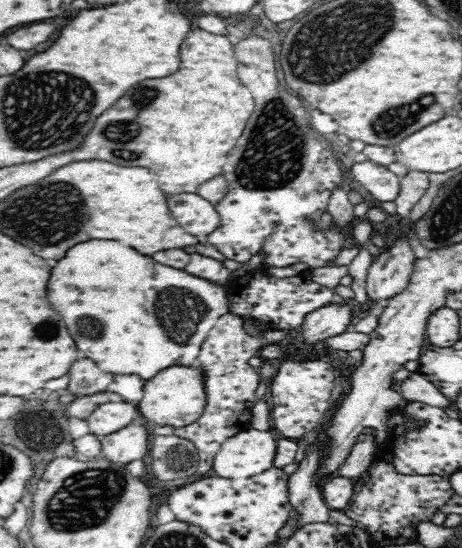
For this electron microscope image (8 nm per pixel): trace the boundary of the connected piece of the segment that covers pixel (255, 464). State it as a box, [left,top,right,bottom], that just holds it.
[211,428,276,479]

